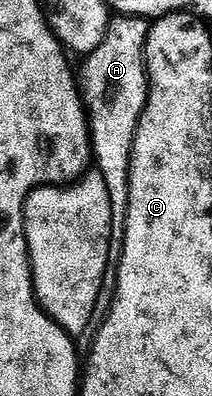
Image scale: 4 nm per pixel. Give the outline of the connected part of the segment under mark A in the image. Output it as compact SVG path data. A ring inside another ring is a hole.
M114 16L108 24L103 43L95 51L85 55L82 71L76 74L78 89L90 128L92 162L108 184L108 196L112 200L112 240L108 244L108 268L104 268L104 280L100 284L100 296L96 296L96 308L92 308L92 320L88 328L77 335L79 355L89 356L98 339L100 328L108 320L118 287L118 269L124 248L128 200L130 199L130 161L134 156L134 141L146 101L150 98L150 76L146 73L146 37L152 22L137 16Z

